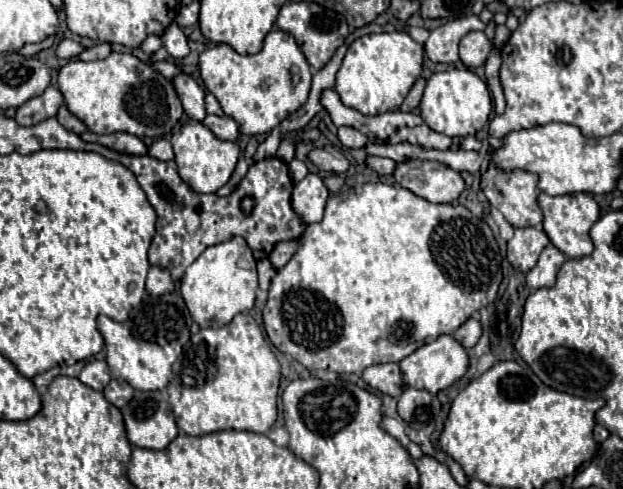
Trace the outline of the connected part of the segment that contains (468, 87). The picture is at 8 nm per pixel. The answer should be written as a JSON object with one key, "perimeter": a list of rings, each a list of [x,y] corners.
{"perimeter":[[[453,67],[449,71],[431,75],[419,109],[423,121],[431,129],[445,133],[449,137],[467,137],[467,135],[475,135],[479,129],[487,125],[493,107],[491,107],[491,95],[485,81],[473,71]]]}

